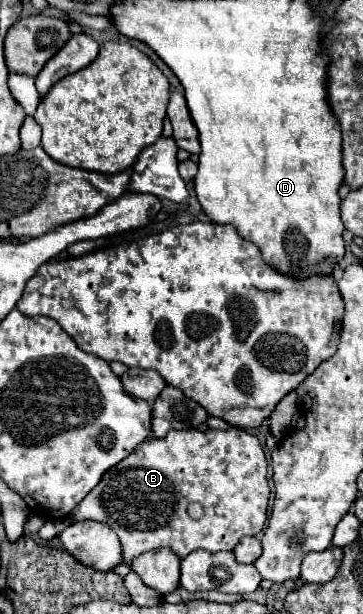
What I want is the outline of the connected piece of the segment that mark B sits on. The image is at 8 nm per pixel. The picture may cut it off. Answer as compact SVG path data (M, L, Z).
M228 428L228 430L174 430L170 432L166 438L148 438L144 440L126 460L118 462L114 468L110 468L110 472L106 472L100 480L100 484L94 488L94 492L90 492L90 496L86 496L86 500L82 500L82 504L78 504L78 508L74 508L72 512L72 520L80 522L80 520L98 520L108 524L120 538L122 542L122 558L124 562L130 562L132 558L136 558L138 554L146 552L146 550L158 550L158 548L172 548L180 558L184 558L186 554L194 552L194 550L208 550L208 552L220 552L220 550L234 550L234 546L238 544L240 538L244 536L256 536L258 532L262 532L264 522L266 522L266 512L268 512L268 500L270 500L270 488L268 488L268 478L266 478L266 456L264 450L258 442L256 436L250 436L248 432L240 430L240 428Z

